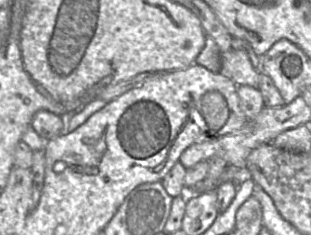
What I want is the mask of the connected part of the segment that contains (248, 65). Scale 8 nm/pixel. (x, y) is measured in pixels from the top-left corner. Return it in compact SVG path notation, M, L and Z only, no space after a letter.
M229 49L221 53L221 71L237 86L247 85L258 88L259 70L254 68L247 52Z

